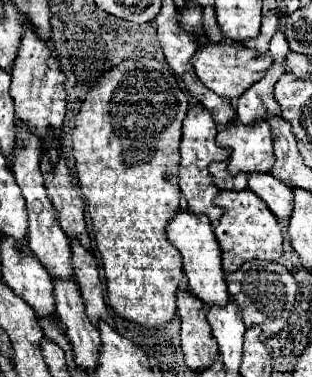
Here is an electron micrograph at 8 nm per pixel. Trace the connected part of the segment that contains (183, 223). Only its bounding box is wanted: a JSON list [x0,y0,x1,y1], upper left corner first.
[168,211,228,305]

